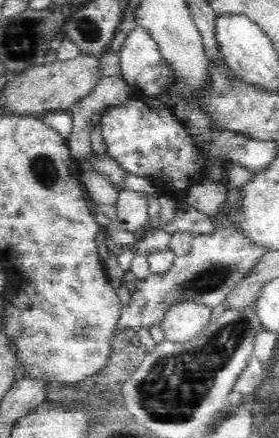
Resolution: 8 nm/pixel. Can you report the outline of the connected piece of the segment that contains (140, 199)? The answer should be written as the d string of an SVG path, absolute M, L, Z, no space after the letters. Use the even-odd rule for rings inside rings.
M122 190L115 205L117 222L115 226L128 232L136 232L148 223L148 196L144 192Z

